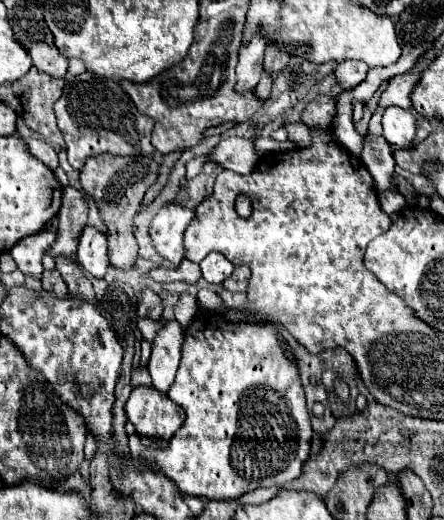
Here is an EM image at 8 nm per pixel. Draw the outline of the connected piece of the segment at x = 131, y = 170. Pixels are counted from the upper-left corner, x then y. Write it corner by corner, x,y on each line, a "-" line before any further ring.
104,153
88,157
86,165
80,171
82,191
98,205
100,219
106,225
110,263
118,269
130,269
138,257
138,245
132,233
132,219
138,213
146,189
158,181
158,175
160,175
160,163
152,155
120,157

